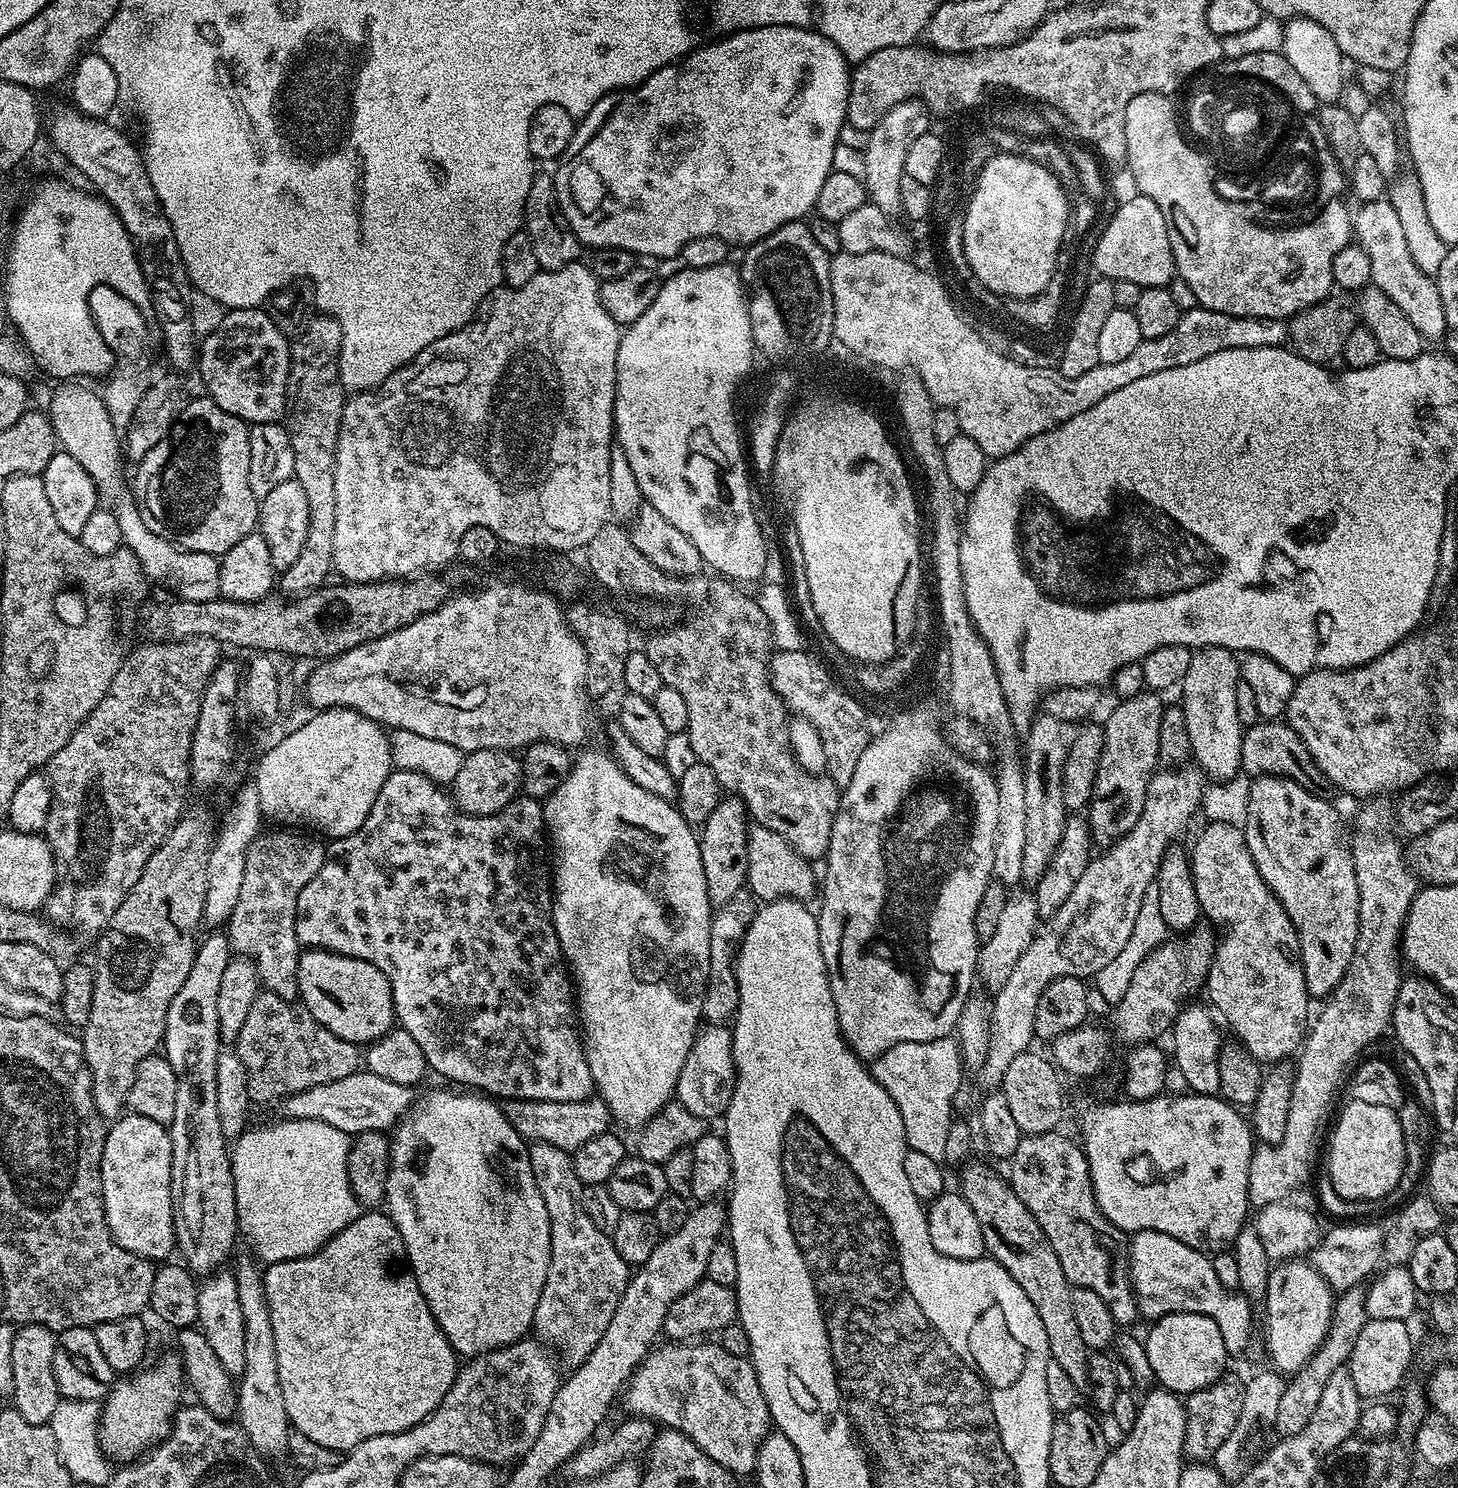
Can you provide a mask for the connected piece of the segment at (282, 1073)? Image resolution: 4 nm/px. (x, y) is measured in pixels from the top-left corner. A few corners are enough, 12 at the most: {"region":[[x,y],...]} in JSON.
{"region":[[261,991],[234,1051],[253,1105],[338,1082],[357,1045]]}

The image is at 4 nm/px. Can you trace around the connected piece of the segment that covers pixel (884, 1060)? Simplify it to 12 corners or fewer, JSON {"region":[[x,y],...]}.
{"region":[[902,1042],[871,1061],[909,1149],[943,1161],[966,1075],[959,1043]]}

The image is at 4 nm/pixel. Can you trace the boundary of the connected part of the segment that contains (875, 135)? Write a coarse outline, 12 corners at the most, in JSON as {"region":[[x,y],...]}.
{"region":[[909,98],[867,133],[866,196],[890,217],[930,109]]}

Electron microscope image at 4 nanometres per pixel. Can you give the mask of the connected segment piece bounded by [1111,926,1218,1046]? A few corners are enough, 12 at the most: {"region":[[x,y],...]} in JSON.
{"region":[[1192,928],[1158,945],[1111,1009],[1128,1046],[1172,1028],[1205,987],[1217,937]]}

